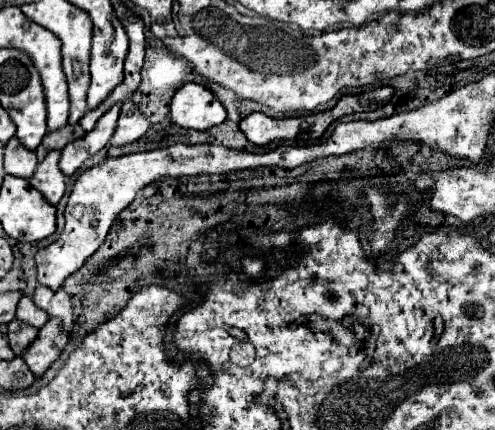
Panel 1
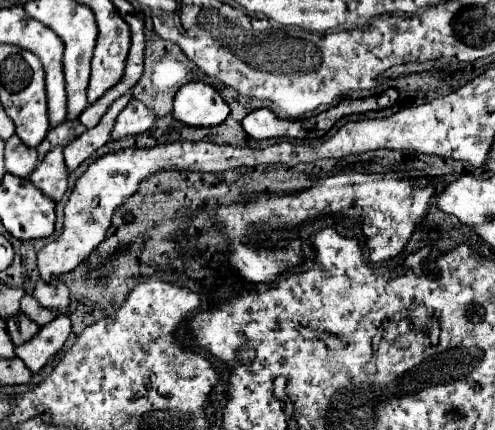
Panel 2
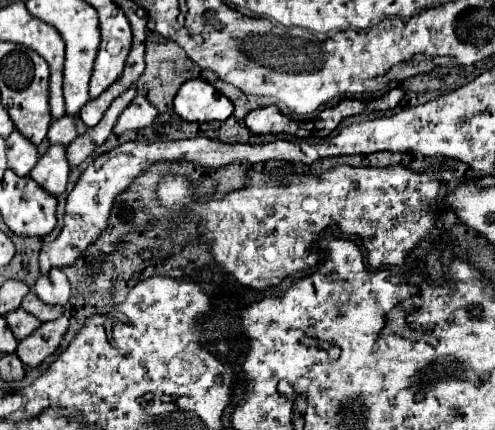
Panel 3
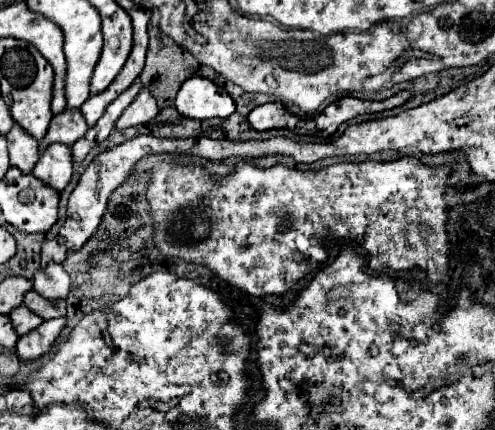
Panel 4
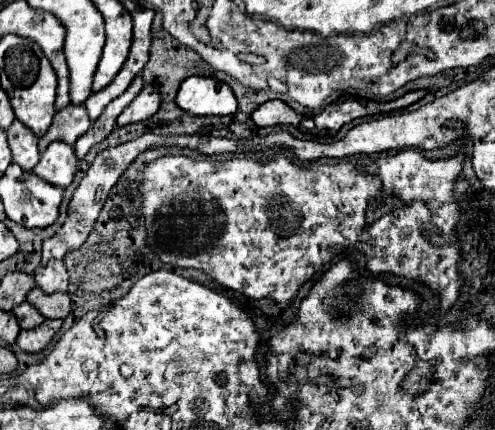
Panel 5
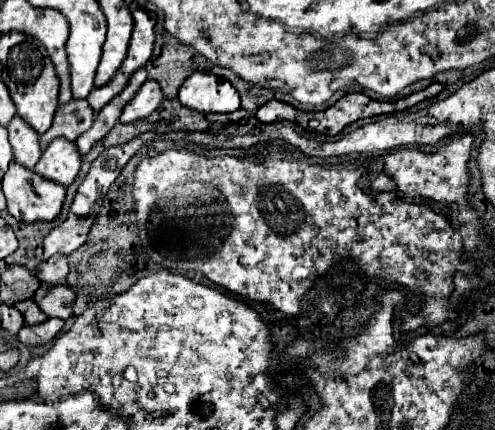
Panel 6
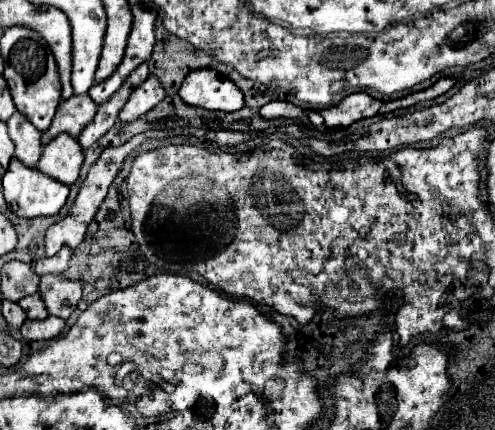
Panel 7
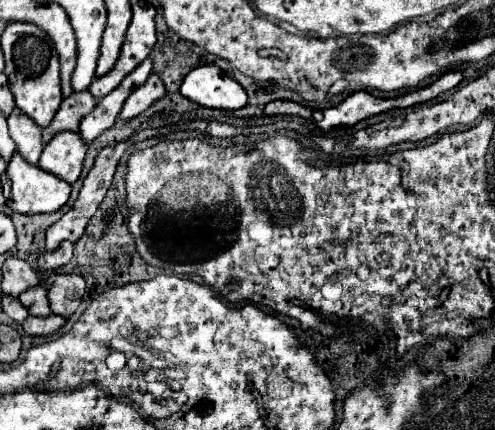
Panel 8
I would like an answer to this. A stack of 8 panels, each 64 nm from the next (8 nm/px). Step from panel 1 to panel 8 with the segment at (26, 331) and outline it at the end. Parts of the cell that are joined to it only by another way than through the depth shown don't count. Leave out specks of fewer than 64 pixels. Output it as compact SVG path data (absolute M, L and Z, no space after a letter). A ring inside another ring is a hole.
M42 282L36 288L28 288L28 292L22 292L18 300L24 304L24 308L32 316L48 316L50 314L50 304L48 304L48 290L46 284Z

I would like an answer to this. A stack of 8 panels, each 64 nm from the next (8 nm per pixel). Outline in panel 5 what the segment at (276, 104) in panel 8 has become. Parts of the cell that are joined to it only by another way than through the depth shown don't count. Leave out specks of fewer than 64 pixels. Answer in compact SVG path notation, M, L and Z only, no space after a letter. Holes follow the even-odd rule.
M268 100L258 106L252 114L256 126L274 126L274 124L296 124L294 110L282 100Z

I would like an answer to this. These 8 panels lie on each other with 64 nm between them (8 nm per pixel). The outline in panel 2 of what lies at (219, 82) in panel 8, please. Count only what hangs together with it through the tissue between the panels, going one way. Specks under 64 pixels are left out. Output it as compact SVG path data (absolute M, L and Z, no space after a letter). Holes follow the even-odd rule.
M206 82L184 84L174 98L174 118L188 126L216 126L230 114L224 98Z

